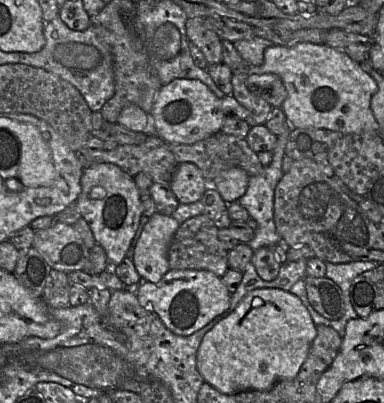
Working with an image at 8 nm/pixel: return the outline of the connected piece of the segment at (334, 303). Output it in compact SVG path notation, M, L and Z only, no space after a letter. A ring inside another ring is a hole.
M327 277L304 279L308 300L311 306L323 317L338 320L344 314L344 303L340 287Z

